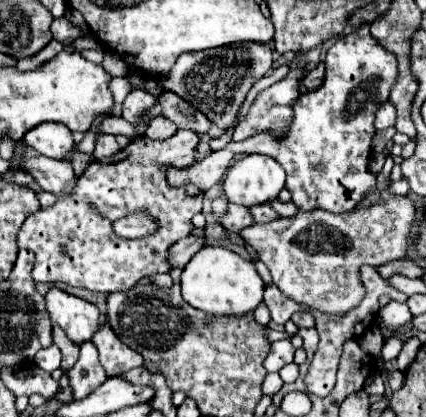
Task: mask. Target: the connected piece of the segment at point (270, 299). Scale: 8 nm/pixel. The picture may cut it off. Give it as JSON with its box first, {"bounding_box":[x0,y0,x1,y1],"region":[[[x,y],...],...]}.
{"bounding_box":[265,286,307,324],"region":[[[277,286],[265,288],[265,304],[271,312],[271,320],[277,324],[285,324],[293,312],[303,312],[303,310],[307,312],[305,304],[297,304],[295,300],[289,300]]]}

